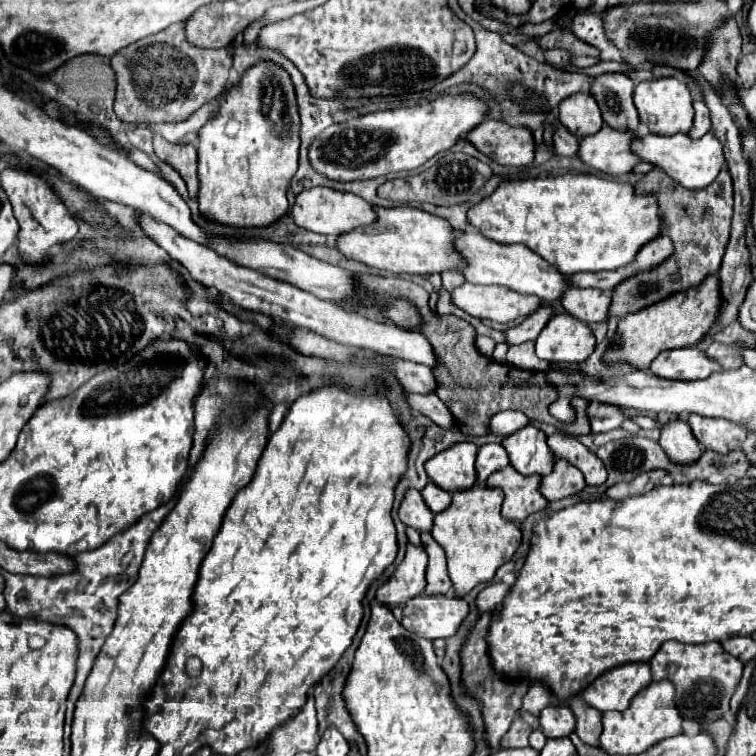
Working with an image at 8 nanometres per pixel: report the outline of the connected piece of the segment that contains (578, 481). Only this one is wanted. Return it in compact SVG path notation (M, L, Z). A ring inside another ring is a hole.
M555 460L551 474L543 476L541 494L549 502L553 502L553 500L561 500L561 498L567 498L567 496L581 492L583 486L585 486L585 478L583 478L579 468L575 468L567 460Z

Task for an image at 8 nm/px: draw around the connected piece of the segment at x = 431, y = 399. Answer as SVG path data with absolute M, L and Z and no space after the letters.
M405 392L405 400L407 404L421 412L423 416L427 416L429 420L433 420L435 424L439 424L445 430L455 430L455 420L451 418L449 410L443 406L443 402L435 396L435 394L427 394L427 396L419 396L419 394L409 394Z

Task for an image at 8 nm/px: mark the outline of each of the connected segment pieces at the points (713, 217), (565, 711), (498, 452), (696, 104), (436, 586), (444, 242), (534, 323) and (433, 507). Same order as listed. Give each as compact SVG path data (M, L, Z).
M653 168L647 176L635 182L633 188L635 194L651 194L659 200L659 216L663 216L663 224L667 228L665 232L669 232L675 252L665 262L637 272L611 290L613 294L609 316L617 318L639 312L687 288L699 286L707 276L717 274L729 242L729 226L733 216L733 184L727 168L723 168L719 178L703 190L689 190L681 184L675 184L675 180L671 180L661 168Z
M547 706L539 716L547 738L565 738L575 730L575 716L569 706Z
M485 444L477 452L477 482L485 482L493 472L505 468L509 464L509 456L501 444Z
M695 98L693 100L693 108L695 108L695 118L693 118L693 128L687 132L691 138L699 138L705 136L711 130L711 120L709 120L709 112L707 106L703 104L703 100Z
M421 532L421 542L425 552L429 554L429 562L427 562L427 570L425 570L425 592L427 594L447 594L447 590L451 588L451 580L447 576L447 568L445 568L445 552L443 548L433 540L433 536L429 532Z
M375 206L375 212L377 212L375 224L369 224L365 228L353 228L351 232L345 232L343 236L337 238L335 246L345 258L393 274L419 274L419 276L443 270L459 270L465 266L465 260L453 250L455 234L451 232L447 220L411 206L397 208Z
M547 306L539 308L537 312L531 314L531 318L523 320L519 326L509 328L505 332L505 344L515 346L515 344L523 344L527 340L535 340L551 316L553 316L551 308L547 308Z
M429 482L429 484L427 484L427 488L423 488L421 496L423 496L423 500L425 500L427 508L429 508L433 514L443 512L443 510L451 504L451 494L449 494L449 492L445 492L445 490L441 490L441 488L439 488L439 486L435 486L433 482Z

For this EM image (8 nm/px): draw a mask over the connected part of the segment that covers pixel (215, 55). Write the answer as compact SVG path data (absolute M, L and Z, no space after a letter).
M173 24L163 32L137 40L111 58L117 82L115 114L129 124L183 122L203 104L223 96L231 62L233 56L229 46L221 50L191 46L185 40L183 24Z

